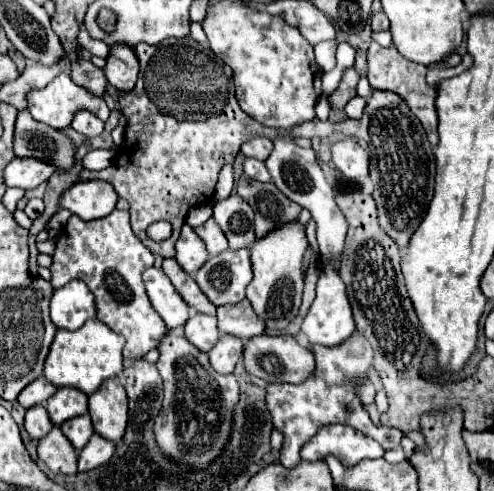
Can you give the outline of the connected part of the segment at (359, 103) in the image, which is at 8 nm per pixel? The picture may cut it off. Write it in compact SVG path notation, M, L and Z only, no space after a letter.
M355 96L353 100L349 100L349 102L347 102L345 112L347 112L347 116L349 116L349 118L361 118L361 116L363 116L363 108L365 108L365 98Z

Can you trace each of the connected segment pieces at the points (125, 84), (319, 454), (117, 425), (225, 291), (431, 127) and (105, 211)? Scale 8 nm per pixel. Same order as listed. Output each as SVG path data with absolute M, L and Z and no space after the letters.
M113 44L109 48L107 64L105 64L105 76L109 84L117 90L131 90L137 74L139 74L139 60L137 54L129 44Z
M331 424L321 428L321 432L301 448L301 458L311 462L323 460L327 454L335 454L343 464L357 464L361 460L381 458L385 450L373 438L355 428Z
M115 378L105 380L95 394L89 396L89 416L99 436L119 442L127 426L127 394Z
M241 248L241 250L225 250L213 258L207 260L205 266L201 266L195 272L195 282L199 284L199 288L203 290L203 294L215 304L235 304L241 302L245 298L245 288L247 284L253 280L253 272L251 272L251 262L249 262L249 250Z
M371 44L367 50L367 80L371 84L371 88L377 90L389 90L399 94L407 106L413 110L413 114L421 120L431 146L437 146L437 112L435 112L435 88L429 88L425 82L425 74L427 74L427 66L423 64L413 64L411 60L405 60L399 50L395 46L383 48L379 44Z
M89 180L77 182L71 188L67 188L59 204L83 220L99 220L115 210L117 200L119 196L109 182Z

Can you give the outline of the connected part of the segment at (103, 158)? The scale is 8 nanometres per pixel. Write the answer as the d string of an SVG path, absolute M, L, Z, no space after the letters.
M110 149L92 150L83 158L83 166L92 171L103 170L112 164L115 156L116 152L113 153Z

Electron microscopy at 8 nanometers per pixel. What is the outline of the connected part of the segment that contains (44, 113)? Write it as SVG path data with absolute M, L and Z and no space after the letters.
M57 76L43 90L33 90L27 100L31 116L55 130L69 126L71 116L81 108L89 108L101 120L107 120L111 112L105 98L95 96L87 88L75 84L69 76Z

